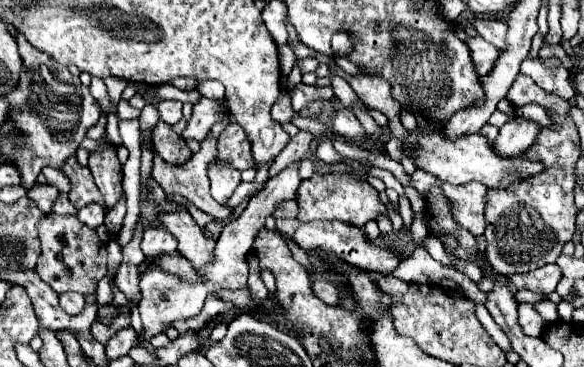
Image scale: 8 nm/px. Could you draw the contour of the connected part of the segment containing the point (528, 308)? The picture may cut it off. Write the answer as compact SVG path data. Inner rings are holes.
M522 303L518 306L519 324L524 333L532 337L540 337L544 331L544 320L531 303Z

